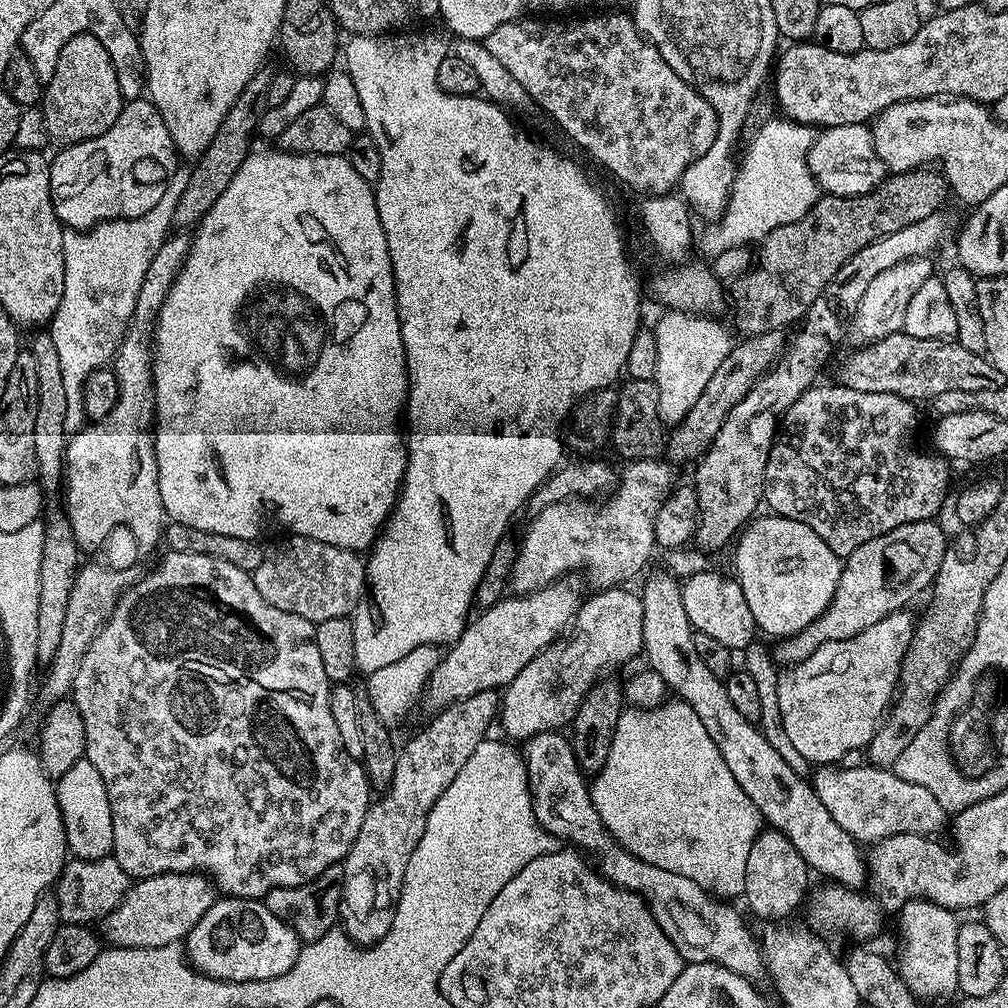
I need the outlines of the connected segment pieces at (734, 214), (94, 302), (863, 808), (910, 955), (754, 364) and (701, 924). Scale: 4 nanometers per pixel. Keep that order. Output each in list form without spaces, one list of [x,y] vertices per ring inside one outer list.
[[[775,118],[746,144],[724,215],[704,236],[704,248],[709,257],[748,242],[744,240],[763,241],[764,237],[778,230],[778,226],[798,222],[798,218],[815,206],[822,193],[808,165],[808,151],[812,149],[813,139],[814,132],[809,125]]]
[[[177,170],[166,186],[166,194],[162,194],[162,199],[146,210],[146,214],[127,222],[106,220],[87,230],[65,231],[62,250],[66,282],[62,302],[50,321],[50,331],[58,350],[62,383],[66,386],[69,425],[85,423],[83,396],[88,376],[103,369],[115,357],[124,339],[124,329],[134,314],[142,278],[146,278],[154,254],[158,254],[173,231],[174,210],[178,210],[178,202],[187,185],[187,175]]]
[[[820,766],[811,773],[810,783],[813,790],[822,798],[822,806],[834,814],[834,822],[846,830],[858,842],[871,846],[878,840],[885,840],[898,834],[914,834],[925,838],[936,834],[944,824],[946,813],[944,807],[926,790],[926,786],[914,786],[914,782],[906,782],[906,778],[898,778],[895,771],[875,766],[864,768],[840,768],[844,766]]]
[[[911,900],[906,902],[898,913],[900,936],[904,945],[900,948],[898,971],[904,984],[917,998],[924,996],[952,996],[958,992],[958,930],[961,921],[956,920],[957,913],[950,908],[943,908],[929,900]]]
[[[766,330],[757,336],[750,336],[733,343],[730,354],[722,361],[722,366],[712,375],[710,382],[698,397],[693,409],[683,421],[671,429],[666,440],[666,456],[673,465],[680,466],[687,460],[695,461],[708,451],[712,439],[722,430],[722,422],[726,422],[726,414],[746,398],[746,394],[764,376],[780,358],[780,353],[786,347],[785,333],[780,330]]]
[[[559,731],[543,732],[533,736],[522,748],[534,814],[544,831],[555,836],[557,841],[569,840],[572,843],[569,845],[575,846],[581,853],[596,852],[600,859],[600,875],[611,884],[636,892],[648,901],[653,918],[660,928],[670,929],[670,935],[685,961],[694,964],[721,964],[723,968],[734,970],[737,976],[763,977],[766,965],[761,945],[757,937],[756,940],[752,937],[739,910],[732,905],[735,903],[713,896],[698,886],[698,882],[682,878],[682,874],[670,874],[670,870],[662,870],[662,866],[654,866],[630,854],[608,833],[608,827],[592,804],[590,784],[585,773],[580,771],[572,741],[567,735],[560,735],[564,734]]]

